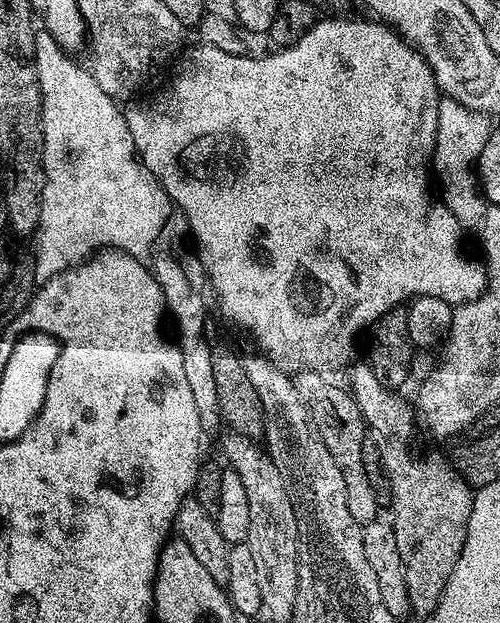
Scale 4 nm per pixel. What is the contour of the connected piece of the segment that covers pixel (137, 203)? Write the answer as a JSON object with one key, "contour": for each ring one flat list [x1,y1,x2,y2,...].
{"contour":[[36,33,35,71,41,88,45,186,41,196,41,216,32,239,31,260,35,264,35,280,39,286,109,247,120,249,139,261,148,261,164,224,173,213,168,194,138,158,135,138,129,136,127,116,120,103,101,92,101,84,97,84,90,69,83,67,82,70,67,58,70,58,68,51,61,49,51,34]]}

